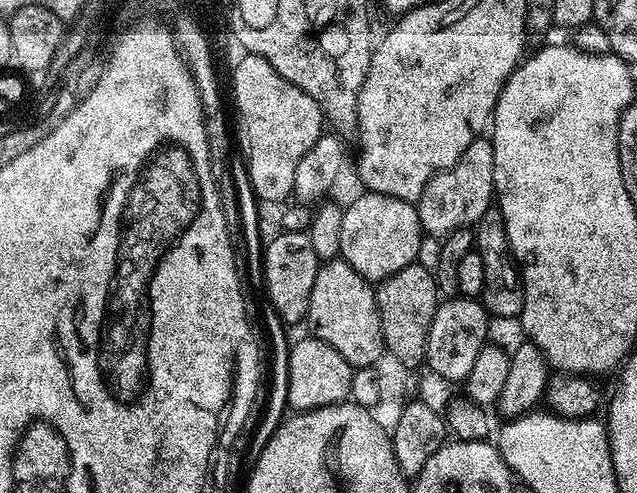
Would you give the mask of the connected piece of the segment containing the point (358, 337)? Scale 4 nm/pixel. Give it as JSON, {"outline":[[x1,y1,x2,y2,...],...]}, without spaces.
{"outline":[[341,258,320,263,317,278,313,282,313,294,309,294,309,310,305,324,306,327,311,327,308,328,310,335,316,340,333,346,333,350,337,350,337,354,341,354,341,358,345,358,345,362,349,362,352,369,378,365,378,360,385,356,381,322,372,281,361,278,361,274,357,274,357,270,353,270,353,266,349,266]]}

